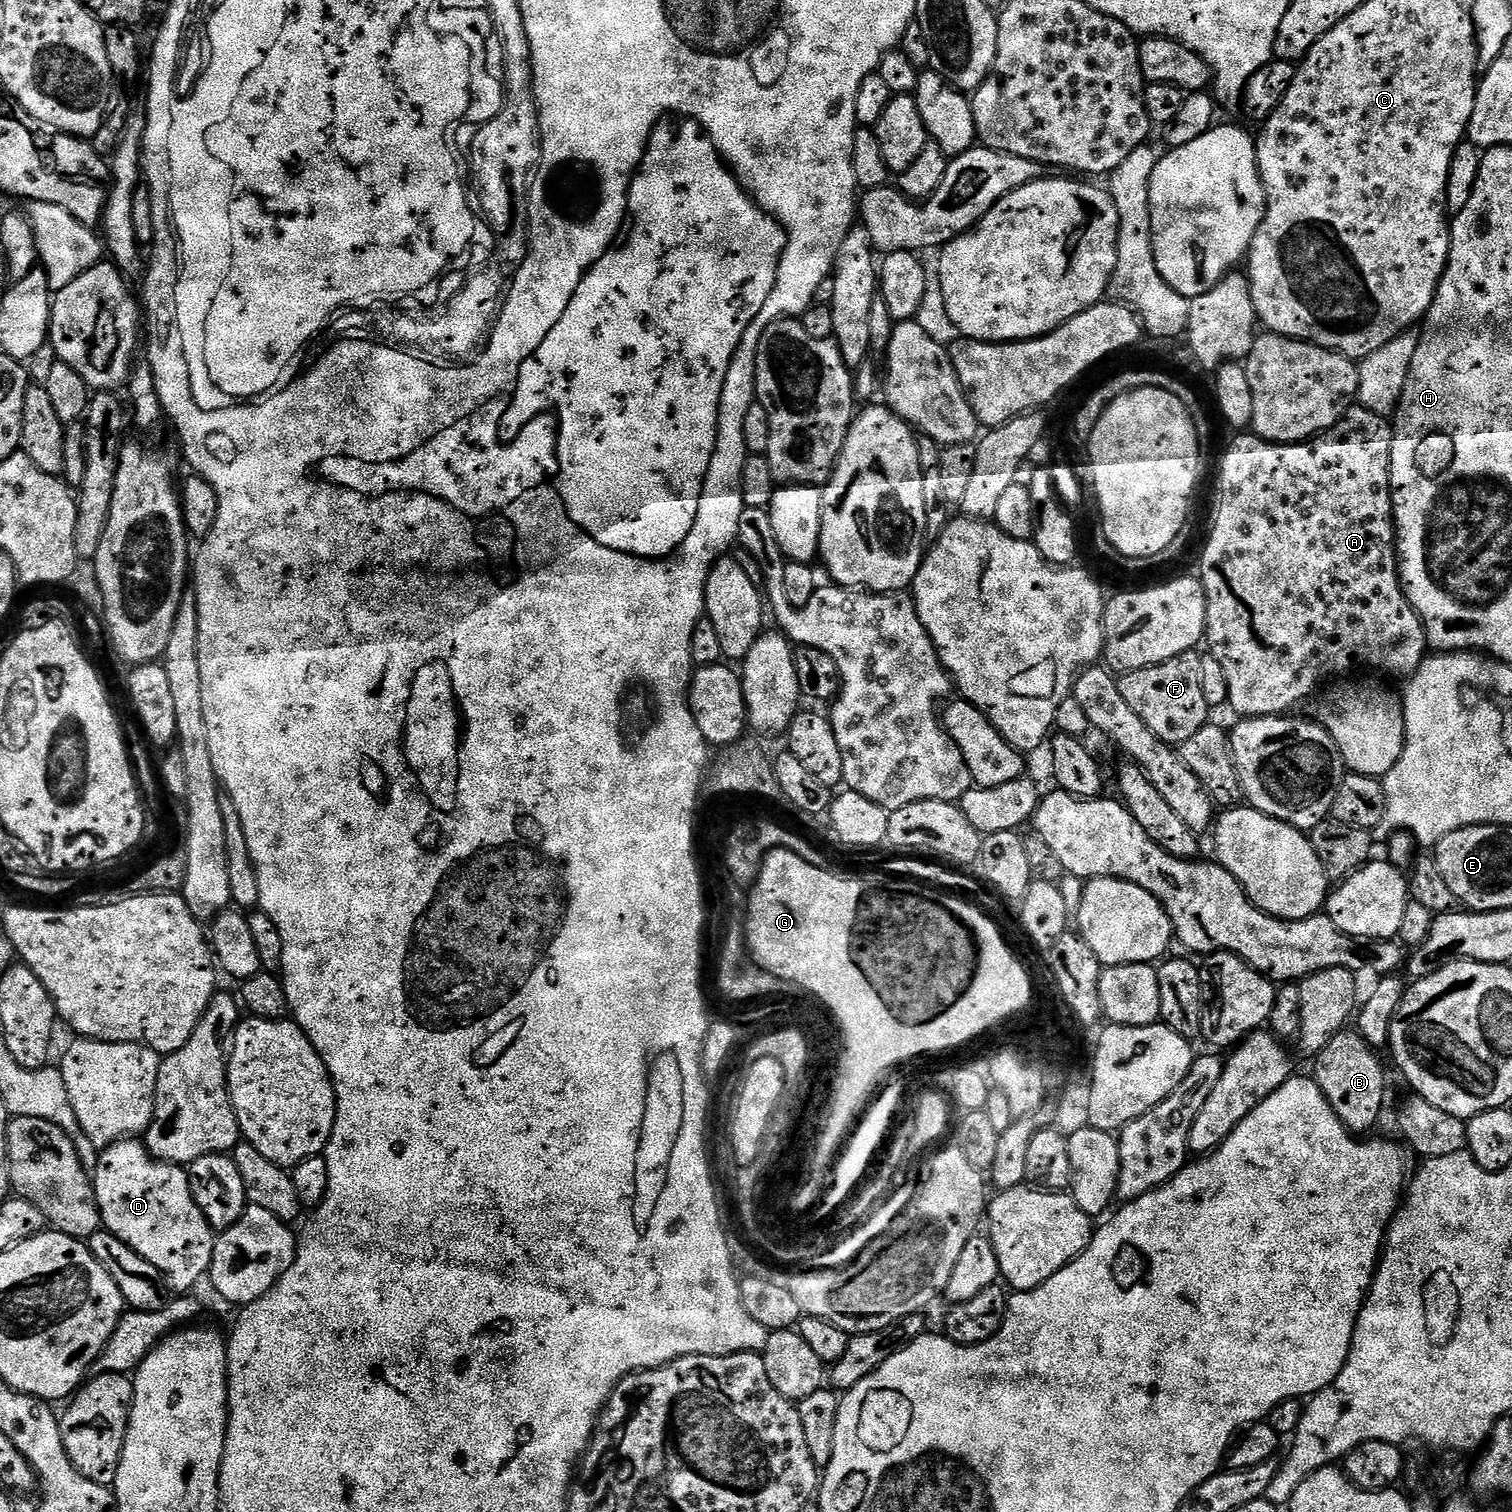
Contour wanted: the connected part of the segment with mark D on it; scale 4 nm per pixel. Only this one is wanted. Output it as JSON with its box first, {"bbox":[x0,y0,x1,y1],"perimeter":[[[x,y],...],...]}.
{"bbox":[92,1138,217,1294],"perimeter":[[[136,1138],[115,1140],[100,1152],[94,1171],[92,1185],[96,1191],[96,1201],[100,1207],[100,1219],[110,1234],[117,1236],[130,1250],[142,1254],[154,1270],[164,1276],[169,1289],[176,1294],[188,1294],[200,1279],[209,1275],[217,1233],[206,1222],[194,1194],[190,1190],[188,1173],[179,1164],[168,1164],[156,1160],[148,1153],[147,1143]]]}

